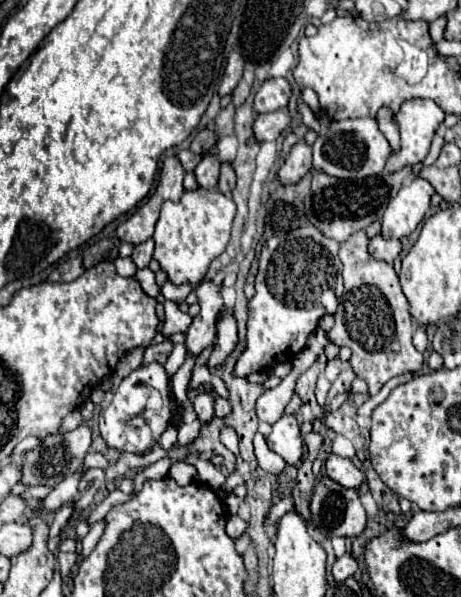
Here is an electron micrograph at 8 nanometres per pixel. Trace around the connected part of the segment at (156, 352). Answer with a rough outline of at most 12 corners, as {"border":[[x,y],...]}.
{"border":[[171,341],[149,345],[143,363],[167,361]]}

